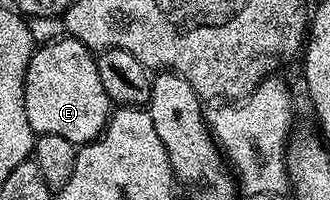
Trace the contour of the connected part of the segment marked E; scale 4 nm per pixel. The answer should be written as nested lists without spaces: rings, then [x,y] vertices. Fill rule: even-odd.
[[[61,37],[47,46],[39,45],[30,57],[24,108],[35,135],[64,136],[64,140],[81,148],[102,137],[106,123],[110,121],[112,103],[108,92],[104,92],[104,84],[100,84],[98,63],[91,47],[85,46],[76,37]]]

